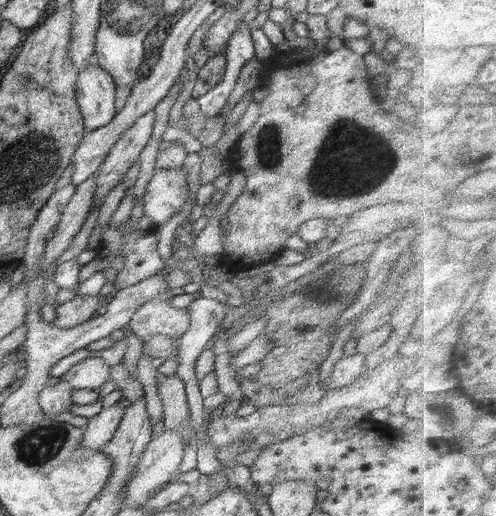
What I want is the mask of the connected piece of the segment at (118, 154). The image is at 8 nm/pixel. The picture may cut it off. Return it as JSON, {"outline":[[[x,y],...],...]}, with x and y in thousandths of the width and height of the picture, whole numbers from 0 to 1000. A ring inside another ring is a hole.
{"outline":[[[306,211],[276,229],[266,244],[244,260],[242,271],[234,273],[214,300],[194,343],[194,370],[190,370],[181,413],[192,399],[202,399],[214,388],[226,362],[238,360],[248,351],[258,328],[270,312],[278,310],[282,295],[302,271],[310,248],[310,225],[310,211]]]}

